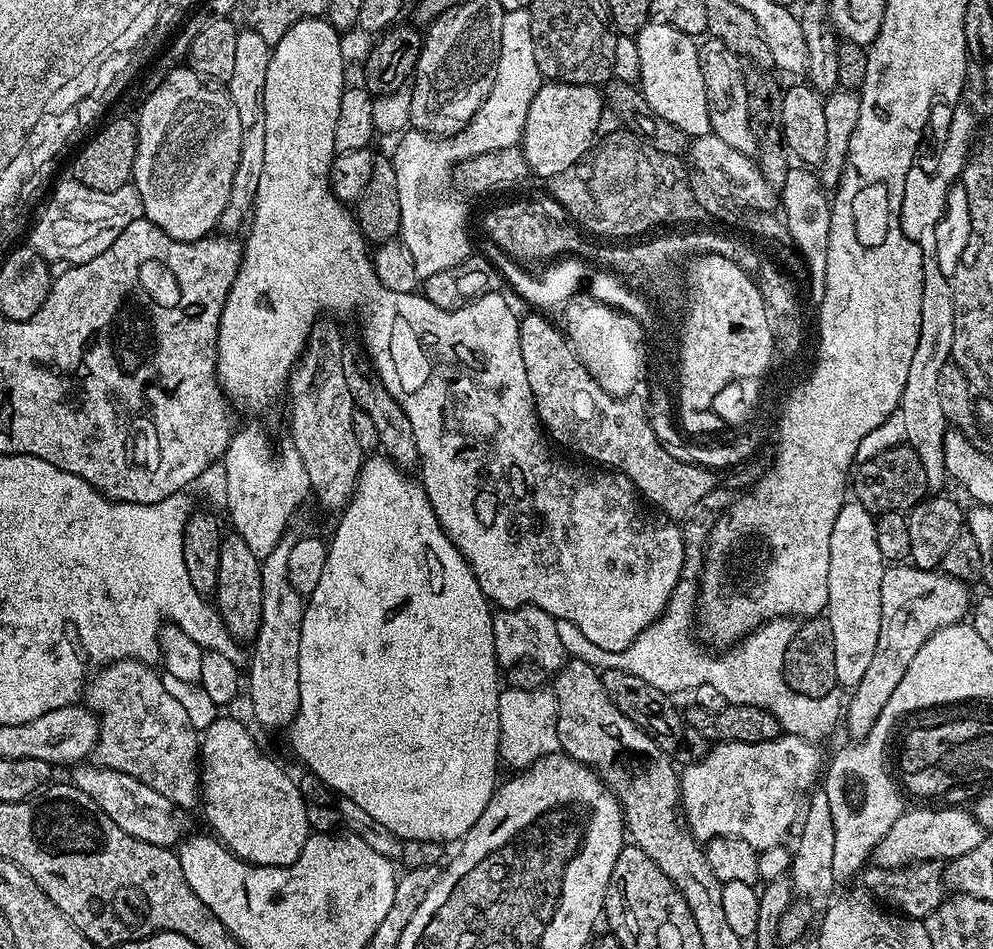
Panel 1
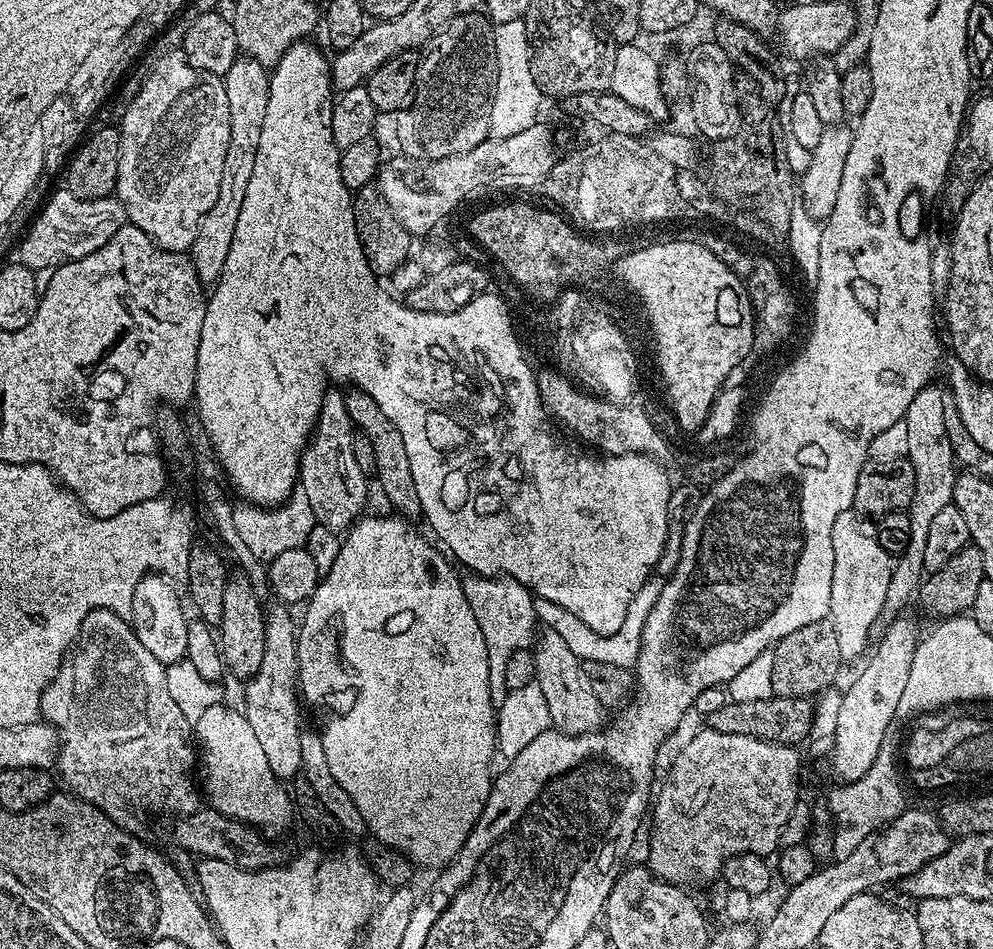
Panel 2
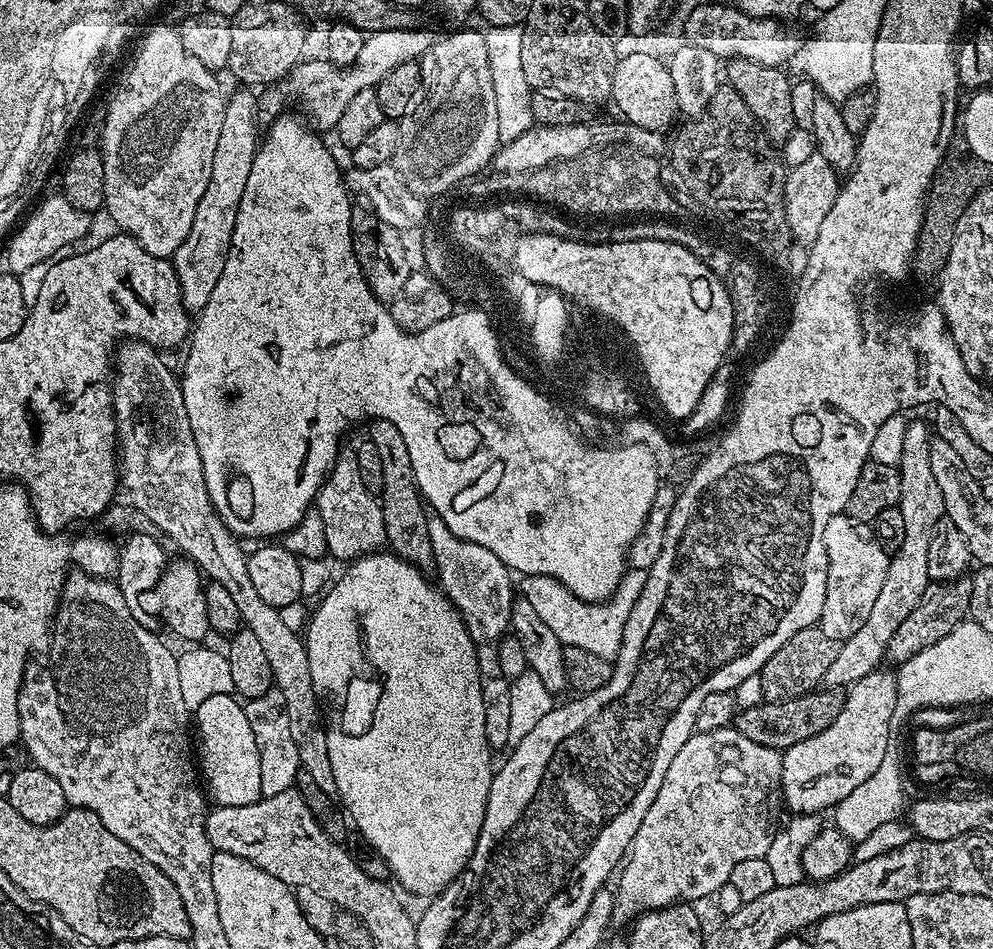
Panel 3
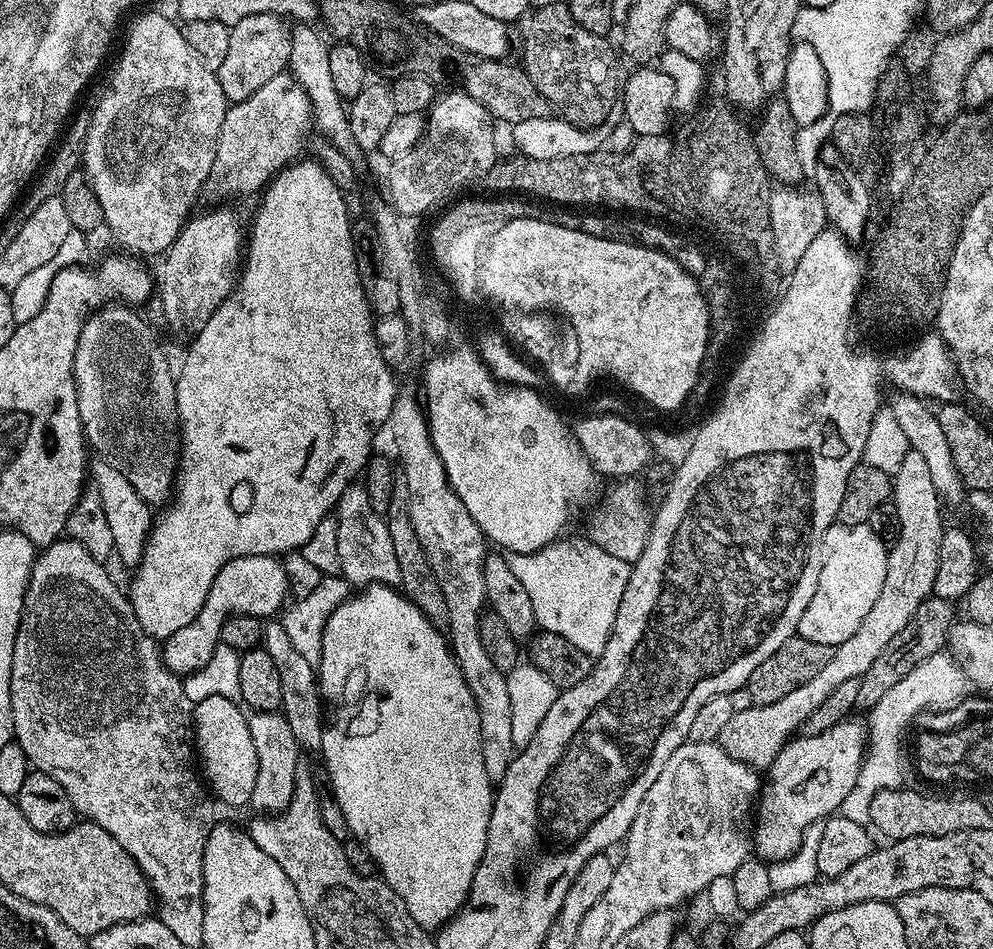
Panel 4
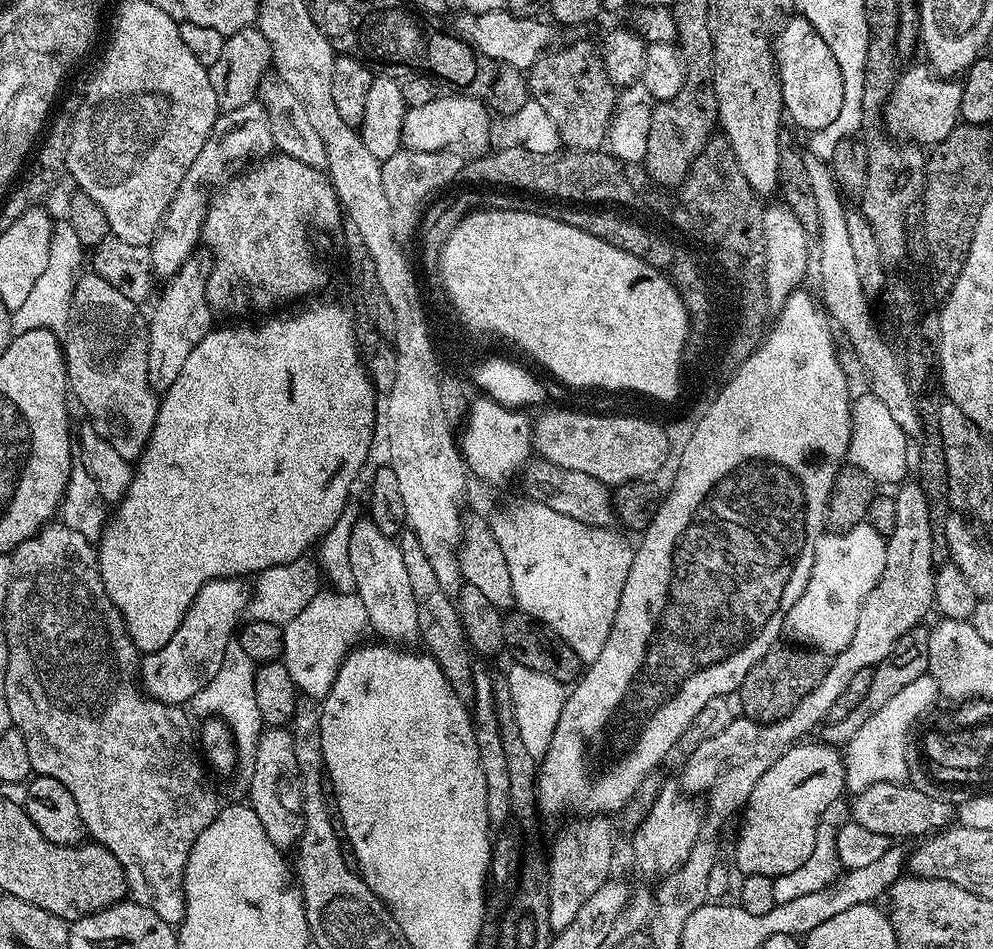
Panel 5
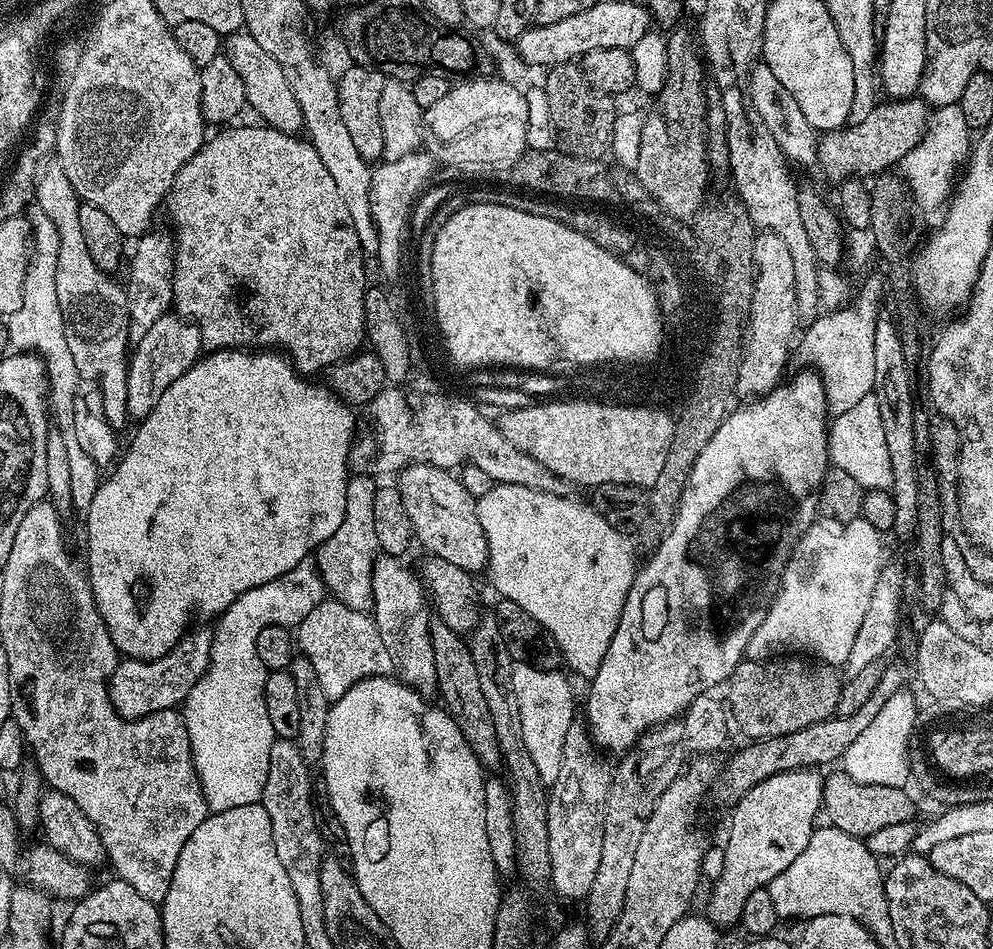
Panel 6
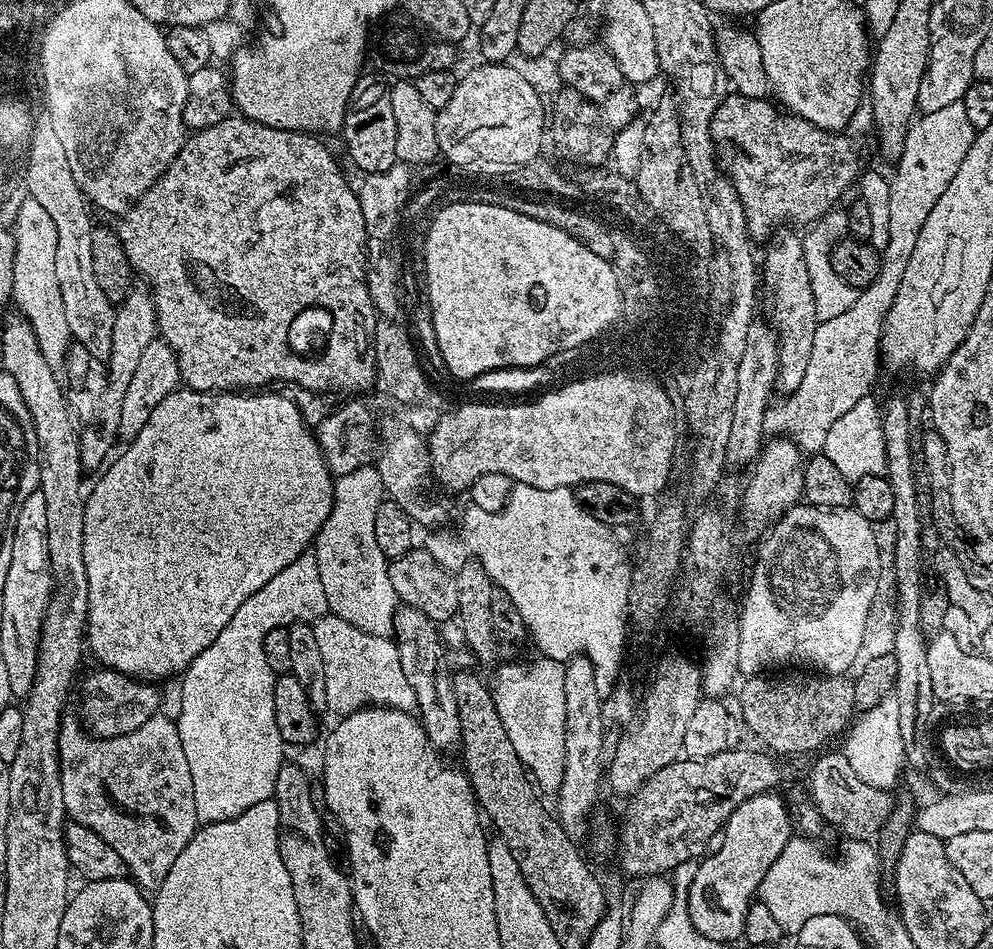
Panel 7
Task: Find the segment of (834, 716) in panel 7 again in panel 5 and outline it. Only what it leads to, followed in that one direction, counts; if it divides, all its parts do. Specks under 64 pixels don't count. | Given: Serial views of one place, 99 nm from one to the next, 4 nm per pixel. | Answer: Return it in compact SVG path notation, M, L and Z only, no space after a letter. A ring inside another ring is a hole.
M803 646L773 647L754 666L740 683L737 692L742 700L742 714L760 723L772 723L792 712L794 706L825 676L829 657L816 649Z

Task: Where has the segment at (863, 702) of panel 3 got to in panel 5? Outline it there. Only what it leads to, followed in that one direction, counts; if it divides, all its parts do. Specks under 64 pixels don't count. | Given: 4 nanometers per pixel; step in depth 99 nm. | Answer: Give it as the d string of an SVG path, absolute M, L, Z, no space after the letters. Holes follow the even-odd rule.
M808 743L793 744L778 762L774 762L774 766L770 766L770 770L766 770L766 774L762 774L762 778L758 778L758 782L754 782L754 790L742 809L744 821L736 836L736 864L744 876L762 874L775 878L790 874L790 870L798 870L814 850L815 832L825 815L823 812L839 798L840 792L845 791L843 755L831 744Z

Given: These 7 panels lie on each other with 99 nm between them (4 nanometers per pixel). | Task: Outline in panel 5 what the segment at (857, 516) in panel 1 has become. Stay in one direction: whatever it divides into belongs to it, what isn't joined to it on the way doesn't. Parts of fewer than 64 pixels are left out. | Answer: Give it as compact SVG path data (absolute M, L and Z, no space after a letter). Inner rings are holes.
M866 522L850 532L833 532L818 538L814 566L806 582L806 590L786 614L783 635L796 646L835 654L850 646L854 626L858 626L864 598L876 588L886 566L886 540Z

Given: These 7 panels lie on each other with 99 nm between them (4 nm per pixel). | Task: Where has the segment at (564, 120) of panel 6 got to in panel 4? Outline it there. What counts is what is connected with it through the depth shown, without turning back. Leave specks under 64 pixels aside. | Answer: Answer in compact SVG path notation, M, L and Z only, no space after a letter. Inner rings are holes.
M564 2L536 8L527 20L522 67L543 98L549 100L553 113L584 129L602 123L618 104L617 49L613 45L612 49L605 37L578 26Z

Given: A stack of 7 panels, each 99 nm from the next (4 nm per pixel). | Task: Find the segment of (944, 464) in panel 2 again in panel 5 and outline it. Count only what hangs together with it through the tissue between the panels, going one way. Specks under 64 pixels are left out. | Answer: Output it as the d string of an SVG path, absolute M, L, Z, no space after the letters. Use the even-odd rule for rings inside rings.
M904 482L895 489L894 495L896 497L896 505L898 506L898 522L896 523L896 529L894 534L890 534L886 537L886 566L882 570L882 578L876 583L876 588L873 592L864 598L864 604L860 607L860 617L858 618L858 626L854 626L854 638L850 638L850 646L846 646L846 650L835 653L831 657L828 669L825 672L825 676L813 689L810 689L801 700L794 706L792 712L786 714L784 717L780 717L772 723L760 723L758 721L750 720L747 718L733 718L730 722L730 726L726 726L726 730L720 731L718 734L714 734L714 738L706 738L706 742L702 742L699 746L691 749L687 753L688 761L684 764L684 769L680 772L680 780L678 784L685 793L692 794L691 792L708 792L708 812L706 808L706 816L712 820L724 820L727 816L737 815L738 810L743 809L744 805L748 803L750 794L754 790L754 782L758 782L758 778L762 778L762 774L766 774L766 770L770 770L770 766L774 766L774 762L778 762L778 758L782 758L782 754L786 754L786 750L790 750L792 745L803 741L810 732L815 733L817 729L821 727L827 721L830 714L830 706L834 706L834 702L838 702L838 698L846 691L846 685L854 679L862 670L867 668L875 669L877 664L882 662L882 658L886 658L886 654L890 654L890 650L894 650L894 642L898 642L898 638L902 638L902 634L906 634L906 630L911 628L921 627L925 623L924 619L928 616L928 611L933 611L934 601L936 595L934 594L934 582L936 581L937 565L932 558L932 527L930 526L930 506L928 505L928 499L923 490L920 489L919 483Z

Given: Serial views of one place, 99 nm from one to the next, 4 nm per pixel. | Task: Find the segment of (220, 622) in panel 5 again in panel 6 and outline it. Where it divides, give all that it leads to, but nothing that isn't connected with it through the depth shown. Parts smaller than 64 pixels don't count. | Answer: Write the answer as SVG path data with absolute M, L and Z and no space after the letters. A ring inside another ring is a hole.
M211 627L196 628L185 632L184 637L162 658L153 660L121 659L108 685L108 697L114 710L124 720L141 720L155 712L179 709L194 690L198 678L206 674L212 649Z

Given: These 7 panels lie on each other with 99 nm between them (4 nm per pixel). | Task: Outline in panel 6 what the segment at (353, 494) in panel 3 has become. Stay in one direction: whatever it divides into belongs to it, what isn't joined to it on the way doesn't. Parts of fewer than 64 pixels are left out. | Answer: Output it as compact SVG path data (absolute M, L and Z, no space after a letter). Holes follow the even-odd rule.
M377 555L372 571L372 606L370 615L378 626L378 634L382 634L382 643L392 659L395 675L419 692L425 698L437 695L436 667L434 666L434 642L430 642L430 601L417 575L404 565L403 559L394 556Z

